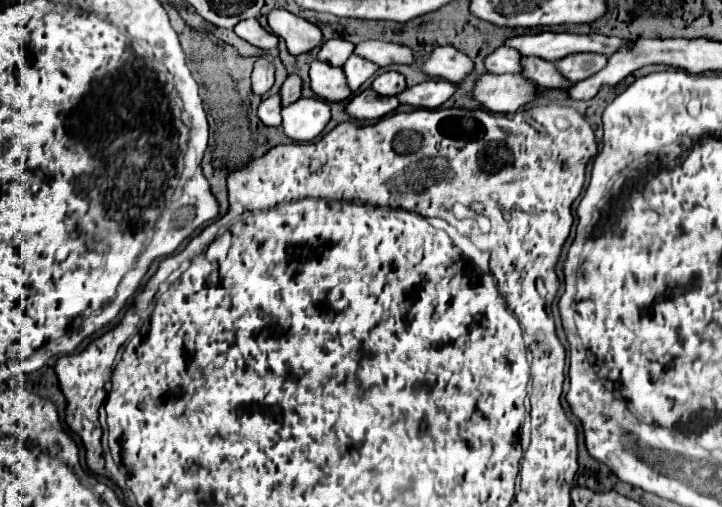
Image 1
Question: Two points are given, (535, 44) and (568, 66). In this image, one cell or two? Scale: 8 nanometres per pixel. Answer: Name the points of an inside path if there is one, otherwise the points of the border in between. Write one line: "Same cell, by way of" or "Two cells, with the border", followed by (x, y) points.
Two cells, with the border (554, 62), (558, 59), (562, 59), (562, 57), (566, 57), (566, 55), (572, 55), (572, 53), (592, 52), (601, 53), (608, 56)

